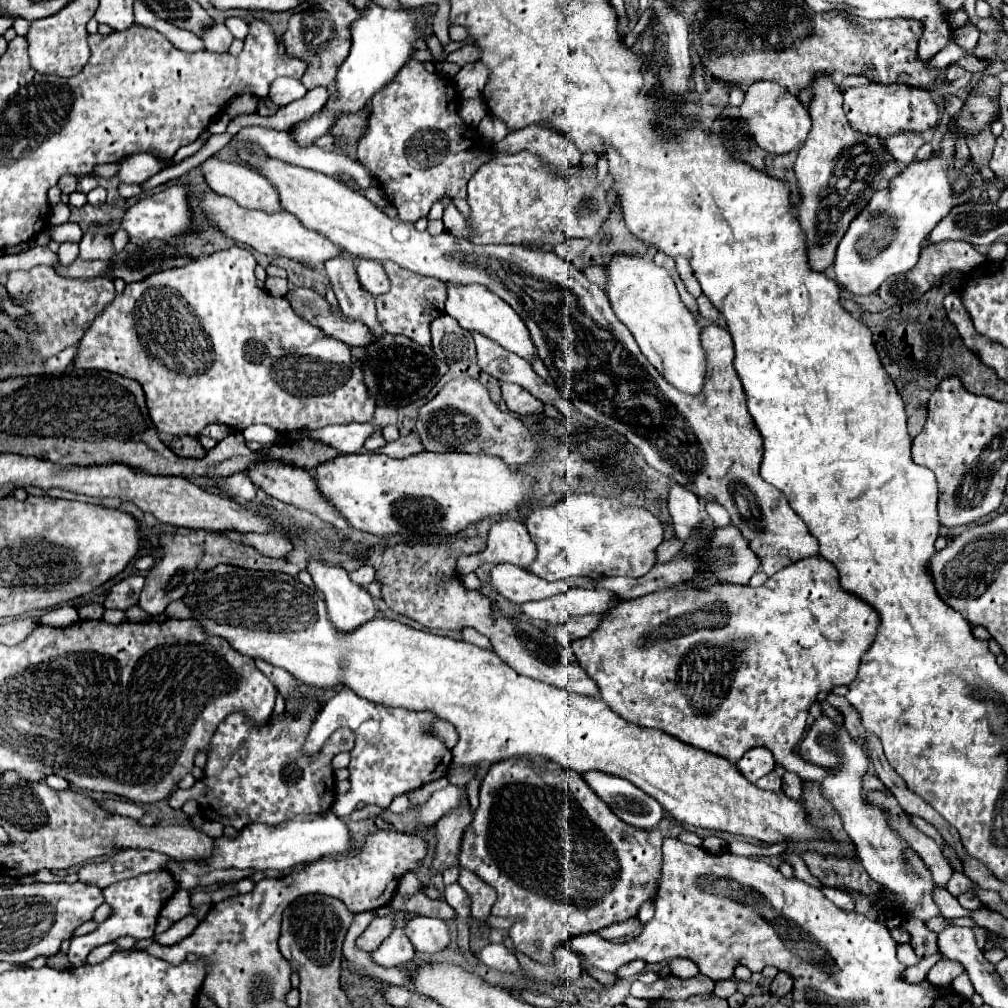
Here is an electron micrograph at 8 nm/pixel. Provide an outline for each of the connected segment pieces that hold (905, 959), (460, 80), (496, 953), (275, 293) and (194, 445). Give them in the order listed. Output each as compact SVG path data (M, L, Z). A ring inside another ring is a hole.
M904 943L904 945L898 945L898 959L902 963L906 963L908 967L916 965L920 961L920 957L914 953L914 949L910 947L910 943Z
M472 61L464 67L464 73L458 73L454 79L462 97L480 97L486 81L488 81L488 67L482 61Z
M488 943L480 953L478 953L480 963L484 963L490 969L496 971L504 971L504 973L512 973L518 971L518 961L516 957L504 947L504 945L492 945Z
M268 277L266 279L266 291L272 297L284 297L288 291L288 279L280 279L280 277Z
M174 437L170 443L170 451L176 453L178 457L194 457L194 459L206 455L204 447L200 447L200 441L192 437Z

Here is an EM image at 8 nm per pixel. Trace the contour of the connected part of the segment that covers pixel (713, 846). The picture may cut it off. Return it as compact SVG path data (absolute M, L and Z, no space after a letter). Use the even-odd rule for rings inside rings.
M712 835L712 837L706 837L706 839L704 839L702 847L704 847L710 855L718 855L718 853L722 853L722 851L726 849L726 843L724 843L724 839Z

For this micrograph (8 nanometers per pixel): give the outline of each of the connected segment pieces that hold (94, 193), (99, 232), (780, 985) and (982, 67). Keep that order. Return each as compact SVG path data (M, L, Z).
M96 187L96 189L92 189L92 191L88 193L88 203L90 203L92 207L100 207L100 205L104 205L104 203L106 203L106 189L104 189L104 187Z
M90 225L80 241L80 259L94 261L94 259L110 259L114 255L112 241L108 229L98 229L100 225Z
M778 973L770 985L770 995L774 997L786 997L792 989L792 979L788 979L788 975Z
M975 55L964 57L954 64L961 66L966 71L980 74L983 74L988 68L988 61L982 59L982 57L976 57Z

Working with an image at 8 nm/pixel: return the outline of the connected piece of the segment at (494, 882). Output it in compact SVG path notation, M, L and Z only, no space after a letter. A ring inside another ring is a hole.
M510 759L510 761L494 763L492 771L488 771L488 775L484 775L482 787L480 787L480 805L474 811L470 825L464 829L464 835L460 841L458 863L460 863L460 867L474 871L484 883L488 883L496 891L498 899L492 907L492 915L494 917L502 915L506 919L514 919L514 925L508 929L510 939L514 941L514 949L524 953L526 957L530 957L536 963L552 965L556 961L554 951L560 945L564 945L568 939L572 939L576 935L584 935L584 933L596 933L612 923L628 921L638 915L640 907L646 901L656 899L658 885L660 885L660 873L662 873L662 851L660 851L662 839L664 839L664 835L658 829L638 829L638 827L632 827L632 825L624 823L622 819L618 819L608 809L608 805L602 799L598 799L596 793L592 793L588 789L584 779L580 779L580 773L560 771L560 767L556 767L556 763L548 763L544 759Z

